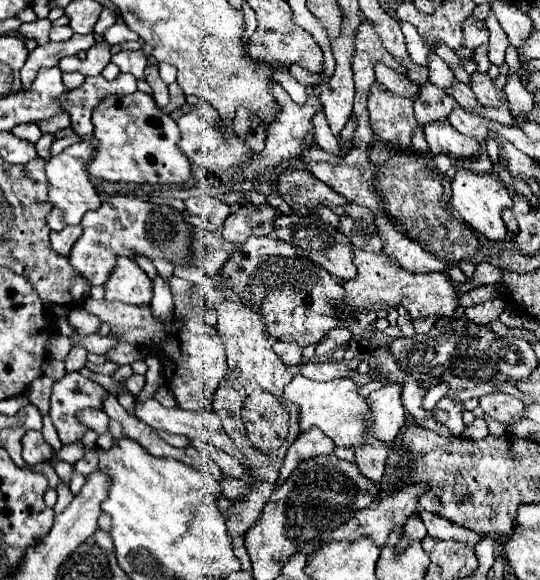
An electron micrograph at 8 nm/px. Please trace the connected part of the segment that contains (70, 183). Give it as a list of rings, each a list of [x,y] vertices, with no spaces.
[[[80,141],[76,145],[66,147],[60,155],[50,157],[46,163],[46,175],[50,181],[50,203],[64,211],[64,223],[66,225],[80,223],[86,211],[102,205],[100,195],[98,195],[98,191],[90,179],[90,173],[88,173],[88,165],[90,165],[92,157],[94,157],[94,145],[88,141]]]

